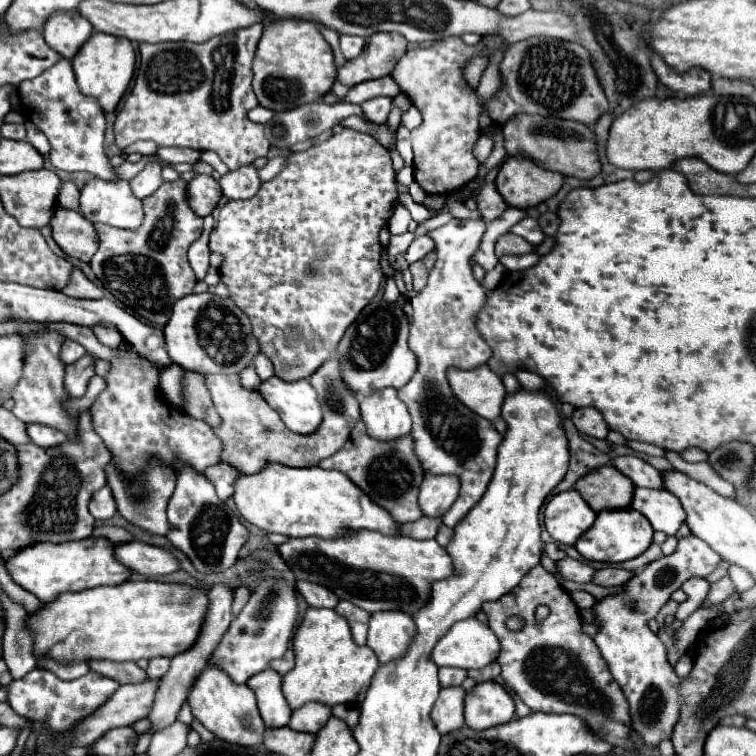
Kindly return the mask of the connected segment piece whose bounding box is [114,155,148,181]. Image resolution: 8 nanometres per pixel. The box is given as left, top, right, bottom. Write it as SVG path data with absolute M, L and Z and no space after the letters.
M144 155L140 163L130 163L130 161L124 161L122 165L114 167L114 173L116 173L116 177L120 177L120 179L126 179L126 181L130 181L130 179L132 179L134 175L138 175L138 173L140 173L140 171L144 169L146 161L148 161L148 155Z

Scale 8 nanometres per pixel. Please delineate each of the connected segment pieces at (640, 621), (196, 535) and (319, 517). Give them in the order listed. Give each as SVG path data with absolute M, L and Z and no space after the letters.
M692 535L682 537L672 555L648 563L632 577L632 581L622 585L622 593L608 595L592 607L594 625L598 625L594 643L630 703L632 729L642 735L646 745L658 745L662 739L668 739L680 713L680 679L668 663L664 643L650 631L648 621L658 615L662 605L684 581L692 577L708 577L720 561L720 555L712 551L710 545L704 545L704 541Z
M184 467L178 473L174 495L168 503L168 523L170 533L168 541L188 555L192 565L204 573L222 573L238 561L240 549L248 543L250 531L240 523L230 507L222 507L222 501L216 497L214 485L206 481L202 473L196 473L190 467Z
M280 463L266 465L264 471L240 475L232 495L238 513L266 533L282 533L288 537L340 537L344 529L370 529L384 535L398 535L398 523L372 503L366 493L356 487L344 473L324 471L320 467L294 469Z

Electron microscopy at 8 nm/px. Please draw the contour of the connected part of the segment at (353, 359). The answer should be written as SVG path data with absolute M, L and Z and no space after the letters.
M374 301L368 303L368 307L360 311L360 317L356 317L336 347L344 385L348 385L348 389L352 389L358 397L372 395L384 387L404 387L416 371L416 355L408 347L408 331L410 319L404 315L398 303L380 301L376 307Z

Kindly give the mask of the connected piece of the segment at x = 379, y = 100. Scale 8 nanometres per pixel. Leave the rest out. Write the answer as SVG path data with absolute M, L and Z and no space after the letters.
M376 97L376 99L364 101L360 107L362 107L362 113L366 119L370 119L374 123L386 123L390 107L392 107L392 99L390 97Z

